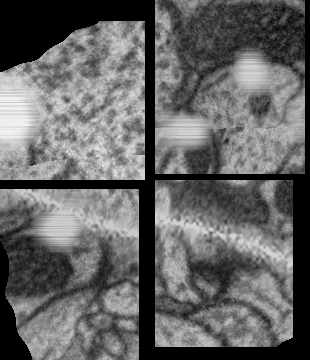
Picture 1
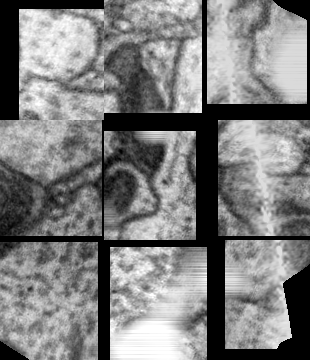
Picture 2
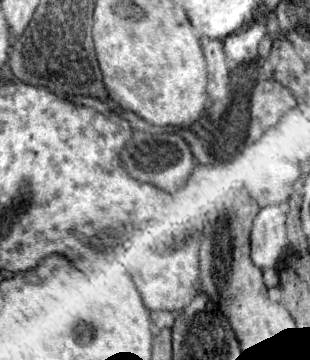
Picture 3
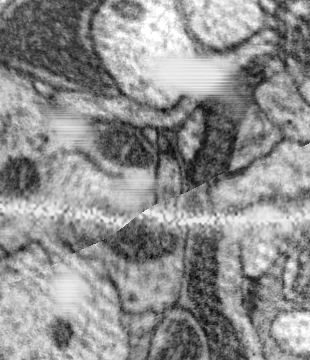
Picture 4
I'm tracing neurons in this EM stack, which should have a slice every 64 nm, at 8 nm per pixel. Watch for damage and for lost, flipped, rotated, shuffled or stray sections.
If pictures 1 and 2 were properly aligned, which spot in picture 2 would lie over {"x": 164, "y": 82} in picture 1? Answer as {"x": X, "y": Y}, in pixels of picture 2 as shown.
{"x": 66, "y": 217}

